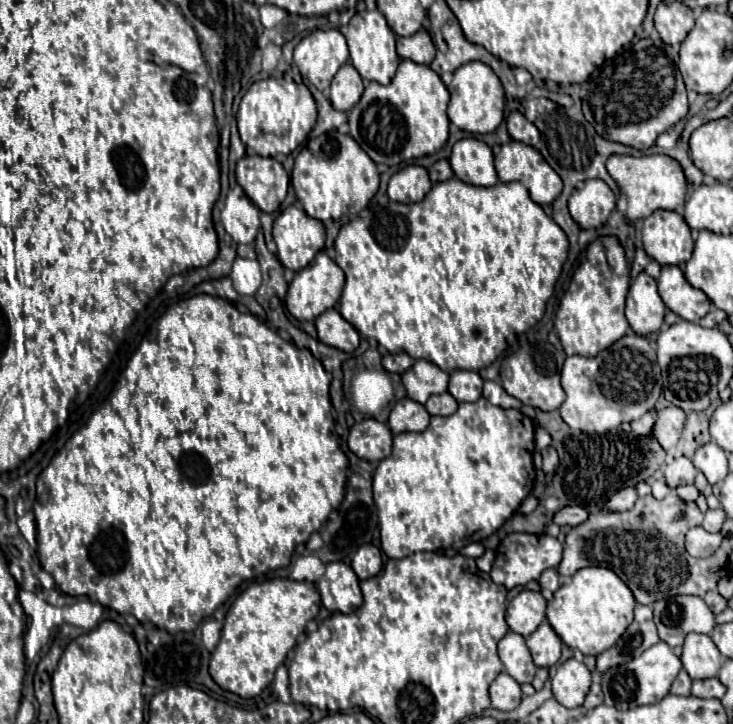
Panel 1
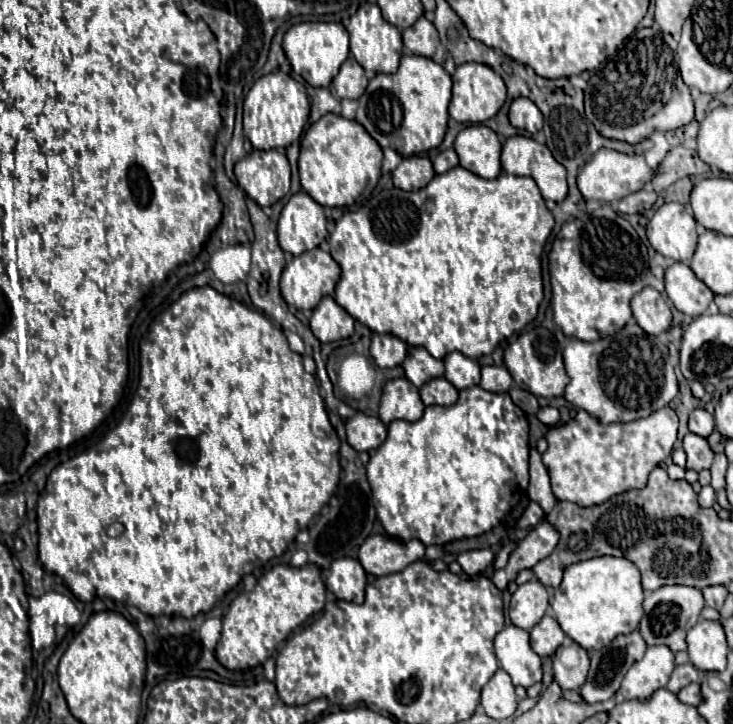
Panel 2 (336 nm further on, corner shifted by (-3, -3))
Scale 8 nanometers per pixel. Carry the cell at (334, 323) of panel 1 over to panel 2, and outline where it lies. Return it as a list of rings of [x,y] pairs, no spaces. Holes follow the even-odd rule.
[[[329,295],[319,301],[309,319],[309,327],[321,343],[339,341],[353,335],[353,323],[355,319]]]

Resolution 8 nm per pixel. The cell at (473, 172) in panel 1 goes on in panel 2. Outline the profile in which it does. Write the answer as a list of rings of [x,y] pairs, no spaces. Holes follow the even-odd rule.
[[[485,125],[465,127],[455,139],[455,151],[461,165],[471,169],[471,173],[483,179],[495,179],[501,175],[501,143],[493,129]]]

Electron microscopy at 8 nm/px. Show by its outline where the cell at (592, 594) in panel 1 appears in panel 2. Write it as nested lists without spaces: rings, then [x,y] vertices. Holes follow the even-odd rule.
[[[593,557],[569,565],[561,585],[551,599],[553,613],[561,629],[583,649],[603,649],[617,635],[627,635],[637,629],[643,615],[643,587],[639,569],[617,557]]]

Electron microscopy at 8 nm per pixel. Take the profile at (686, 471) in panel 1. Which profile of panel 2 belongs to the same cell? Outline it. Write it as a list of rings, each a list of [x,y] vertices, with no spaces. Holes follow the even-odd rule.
[[[687,433],[683,437],[683,449],[687,453],[687,469],[701,471],[701,469],[711,467],[715,453],[711,451],[711,447],[709,447],[705,437],[695,435],[695,433]]]

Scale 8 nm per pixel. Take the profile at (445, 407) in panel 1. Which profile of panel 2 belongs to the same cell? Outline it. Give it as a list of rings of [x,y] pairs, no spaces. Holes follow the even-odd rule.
[[[435,377],[421,387],[421,399],[425,405],[453,405],[459,391],[443,377]]]

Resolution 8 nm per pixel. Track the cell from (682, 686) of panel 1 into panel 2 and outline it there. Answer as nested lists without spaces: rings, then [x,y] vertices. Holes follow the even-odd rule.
[[[691,663],[677,665],[673,669],[673,675],[671,675],[669,683],[667,683],[667,689],[673,691],[673,693],[677,693],[681,687],[685,687],[685,685],[689,685],[693,681],[699,681],[699,671]]]

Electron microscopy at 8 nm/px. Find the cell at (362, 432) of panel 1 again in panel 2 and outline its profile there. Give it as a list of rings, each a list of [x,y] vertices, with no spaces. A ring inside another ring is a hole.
[[[357,411],[351,419],[347,419],[345,429],[349,445],[357,451],[377,449],[387,437],[387,427],[383,425],[383,421],[379,421],[379,417],[371,417],[361,411]]]

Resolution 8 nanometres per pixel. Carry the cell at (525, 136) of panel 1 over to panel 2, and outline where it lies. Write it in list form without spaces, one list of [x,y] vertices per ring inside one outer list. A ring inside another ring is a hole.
[[[517,97],[509,107],[509,121],[525,135],[533,135],[543,127],[543,115],[527,97]]]

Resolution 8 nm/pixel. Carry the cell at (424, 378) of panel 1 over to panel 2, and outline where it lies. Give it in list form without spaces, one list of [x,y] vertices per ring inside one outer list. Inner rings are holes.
[[[409,347],[407,359],[403,361],[403,369],[405,369],[407,379],[415,387],[421,387],[431,377],[443,375],[443,361],[431,357],[431,353],[427,353],[427,349],[423,349],[423,347]]]

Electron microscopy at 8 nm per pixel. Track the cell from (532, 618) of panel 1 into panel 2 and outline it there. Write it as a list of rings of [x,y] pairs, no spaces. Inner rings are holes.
[[[539,581],[523,583],[511,595],[511,605],[509,605],[511,623],[525,631],[531,631],[545,615],[547,605],[549,605],[549,595]]]

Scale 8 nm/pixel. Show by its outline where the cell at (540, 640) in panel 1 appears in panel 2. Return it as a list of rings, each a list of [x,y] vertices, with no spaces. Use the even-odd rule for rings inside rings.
[[[545,615],[529,633],[531,633],[531,649],[541,657],[555,653],[555,649],[565,639],[563,629],[559,627],[557,619],[551,615]]]

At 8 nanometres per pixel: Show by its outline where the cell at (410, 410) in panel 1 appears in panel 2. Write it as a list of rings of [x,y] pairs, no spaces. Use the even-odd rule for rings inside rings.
[[[405,377],[391,379],[383,385],[381,405],[379,405],[379,419],[387,425],[393,419],[417,421],[423,415],[423,401],[419,397],[419,389],[411,385]]]

